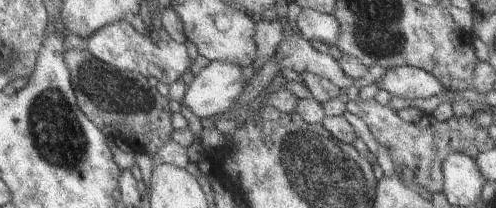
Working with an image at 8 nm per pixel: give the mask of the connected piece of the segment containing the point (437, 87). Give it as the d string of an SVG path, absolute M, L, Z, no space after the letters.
M394 66L386 70L379 82L373 79L371 83L393 96L402 96L413 101L418 98L433 98L444 89L431 73L414 66Z

